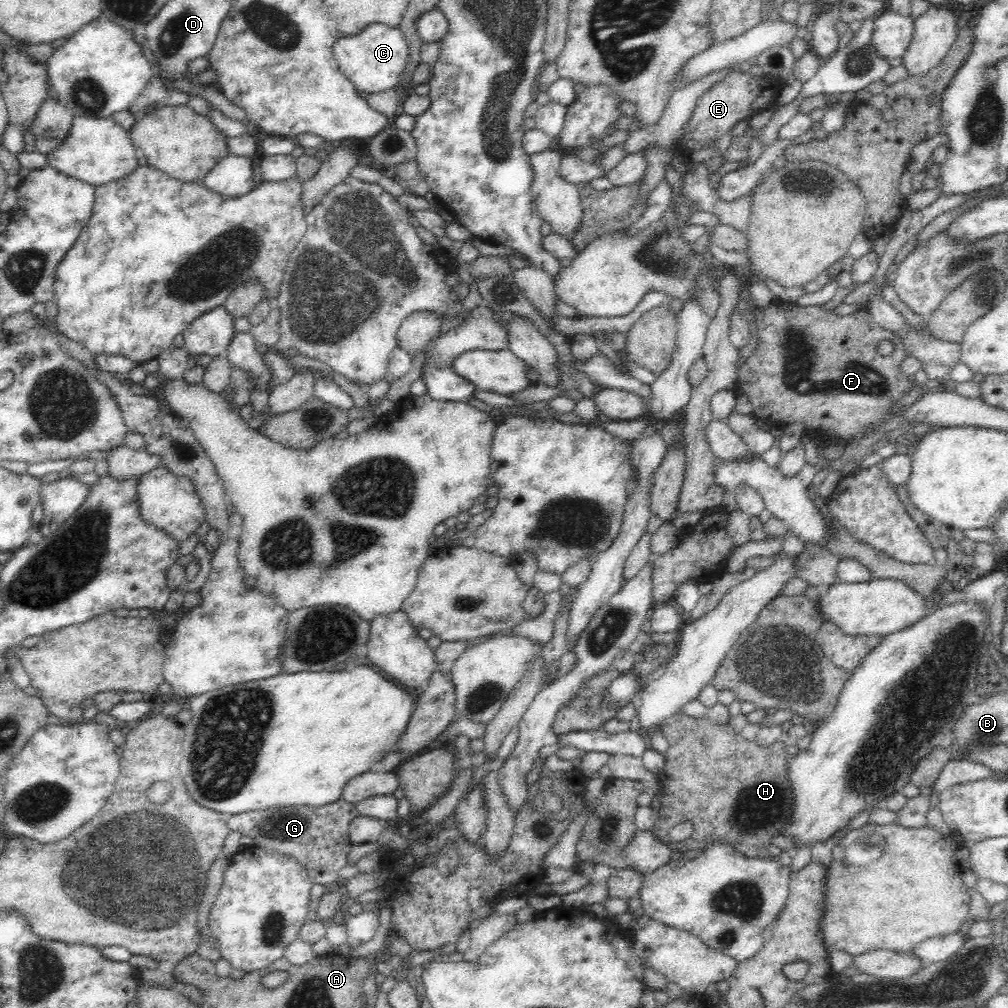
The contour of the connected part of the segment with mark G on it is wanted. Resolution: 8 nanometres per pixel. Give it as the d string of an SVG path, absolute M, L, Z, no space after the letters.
M340 798L329 805L263 811L224 816L224 822L230 831L253 838L255 846L278 851L296 860L308 871L314 885L333 886L339 882L338 872L349 863L348 854L352 850L349 825L359 816L356 805Z

